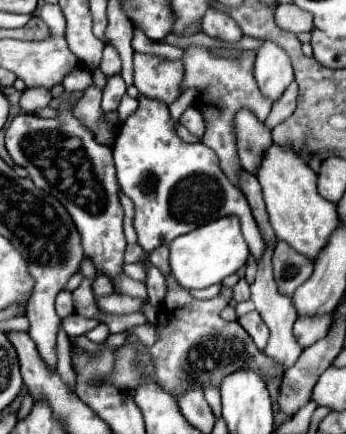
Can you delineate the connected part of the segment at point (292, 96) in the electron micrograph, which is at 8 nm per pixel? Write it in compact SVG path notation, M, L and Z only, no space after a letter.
M292 82L286 90L284 90L284 94L274 102L274 106L272 106L272 112L270 112L270 116L266 118L266 128L274 128L274 126L278 126L278 124L282 124L292 112L294 112L294 108L296 108L296 94L298 94L298 86L296 86L296 82Z

